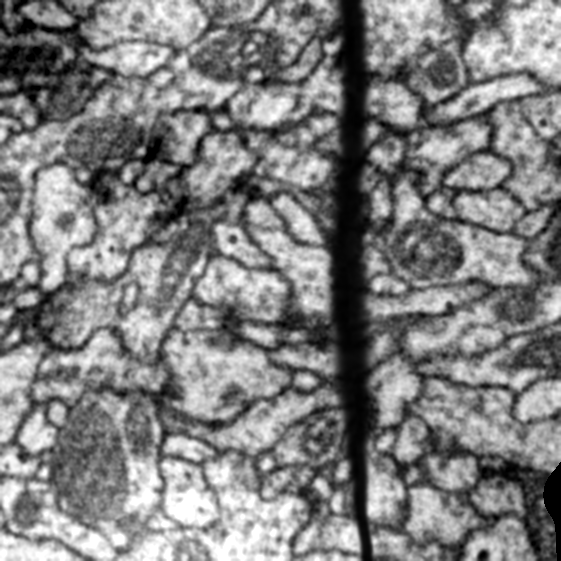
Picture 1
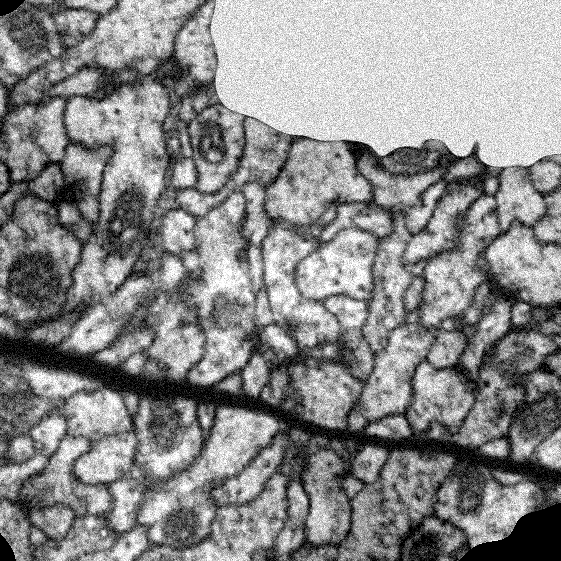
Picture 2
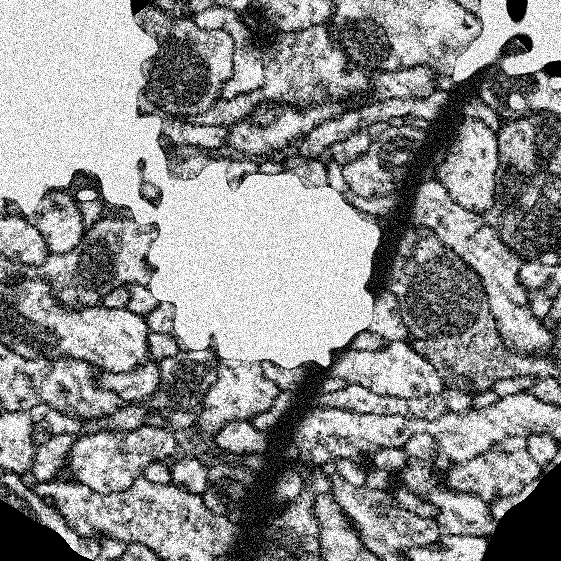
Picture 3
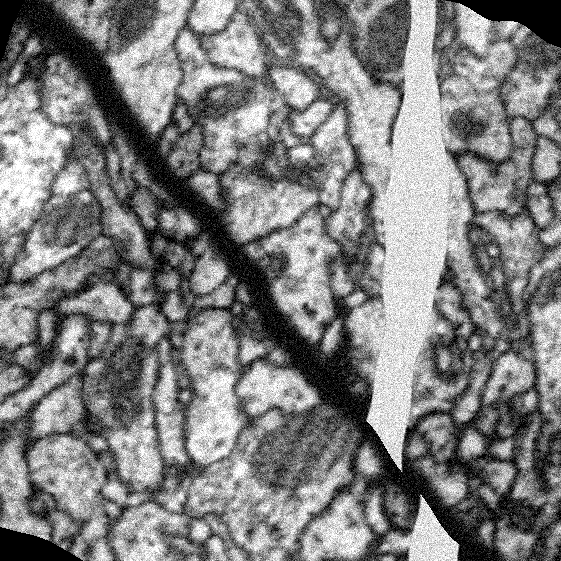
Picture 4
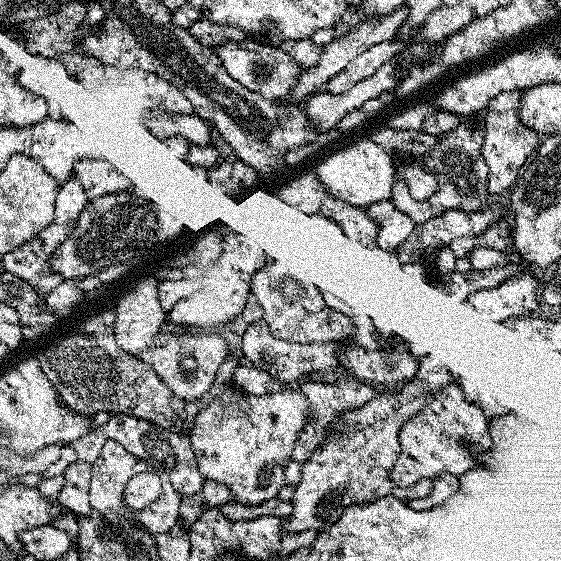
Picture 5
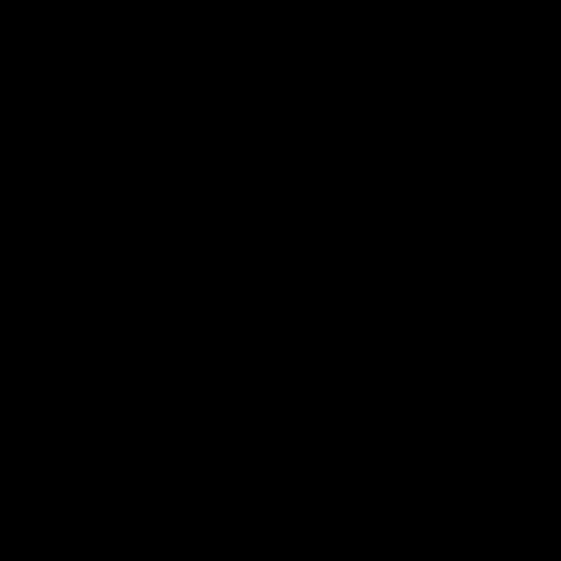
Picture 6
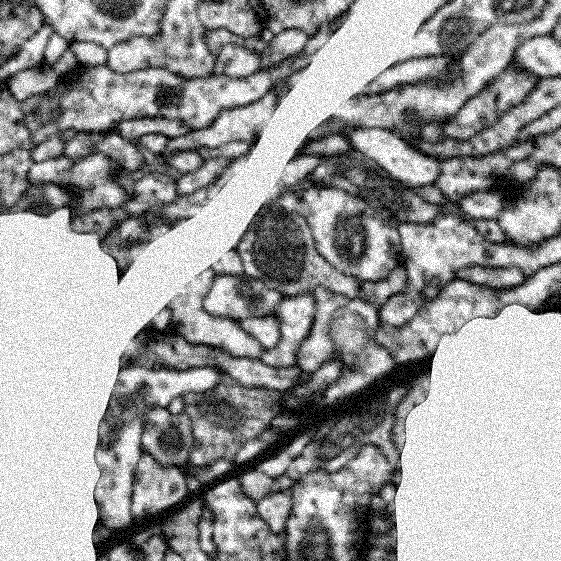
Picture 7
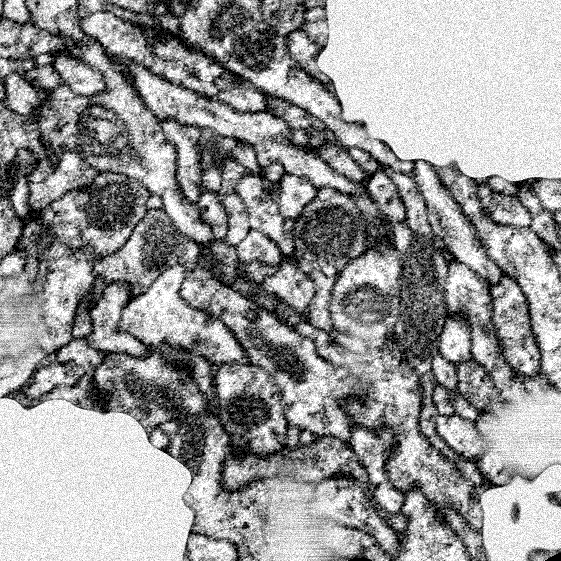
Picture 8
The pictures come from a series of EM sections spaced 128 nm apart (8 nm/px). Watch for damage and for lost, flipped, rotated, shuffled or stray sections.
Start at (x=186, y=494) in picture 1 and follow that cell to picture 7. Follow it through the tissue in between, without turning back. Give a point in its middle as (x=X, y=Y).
(x=153, y=491)

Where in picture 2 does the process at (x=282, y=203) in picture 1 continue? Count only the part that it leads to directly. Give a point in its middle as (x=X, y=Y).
(x=281, y=341)

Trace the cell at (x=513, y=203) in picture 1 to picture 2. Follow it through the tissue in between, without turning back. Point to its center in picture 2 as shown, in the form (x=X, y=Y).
(x=104, y=412)

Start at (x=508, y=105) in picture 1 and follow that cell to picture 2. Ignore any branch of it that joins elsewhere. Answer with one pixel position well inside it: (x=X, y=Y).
(x=57, y=483)

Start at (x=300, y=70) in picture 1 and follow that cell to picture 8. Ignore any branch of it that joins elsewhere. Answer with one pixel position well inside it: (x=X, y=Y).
(x=503, y=209)

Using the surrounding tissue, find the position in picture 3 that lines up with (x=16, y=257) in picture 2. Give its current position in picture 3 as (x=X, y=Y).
(x=188, y=41)

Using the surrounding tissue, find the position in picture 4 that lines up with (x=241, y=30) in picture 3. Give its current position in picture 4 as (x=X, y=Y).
(x=527, y=177)

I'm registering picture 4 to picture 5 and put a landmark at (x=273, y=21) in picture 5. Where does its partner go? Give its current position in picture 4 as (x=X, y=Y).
(x=30, y=190)

